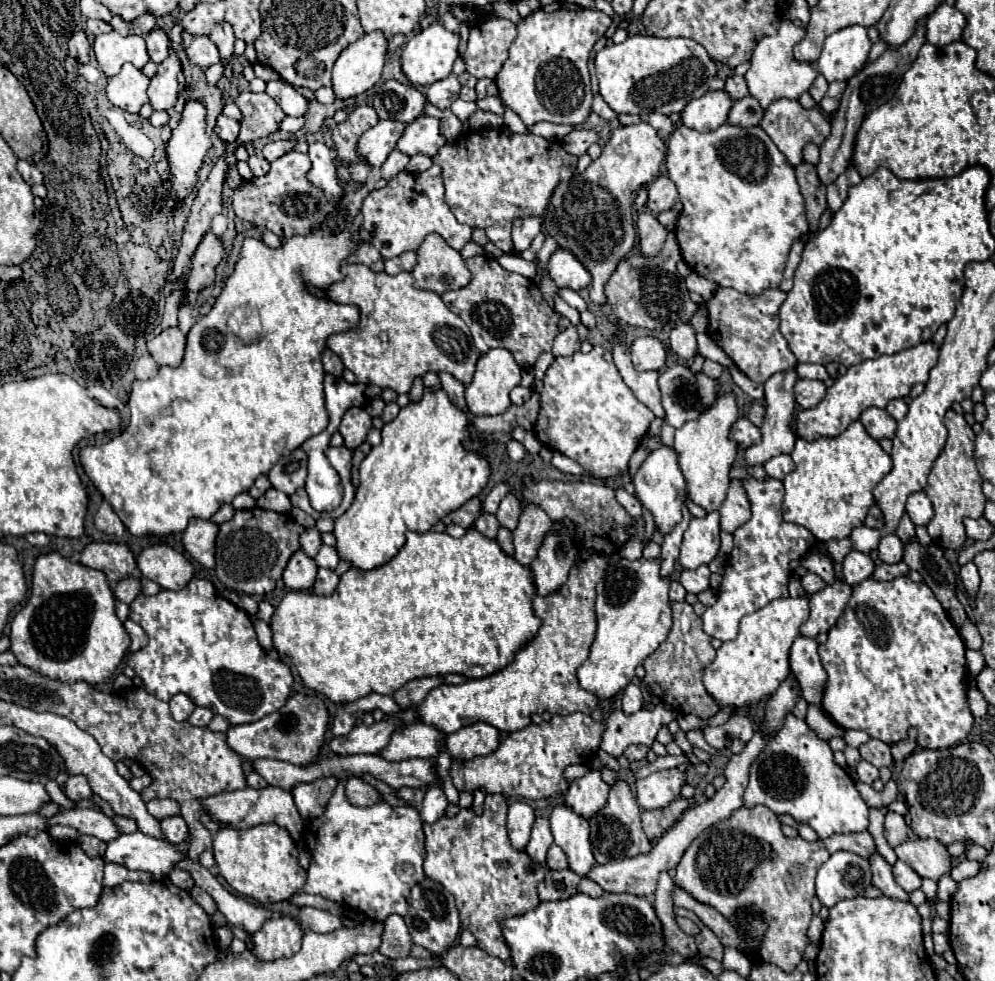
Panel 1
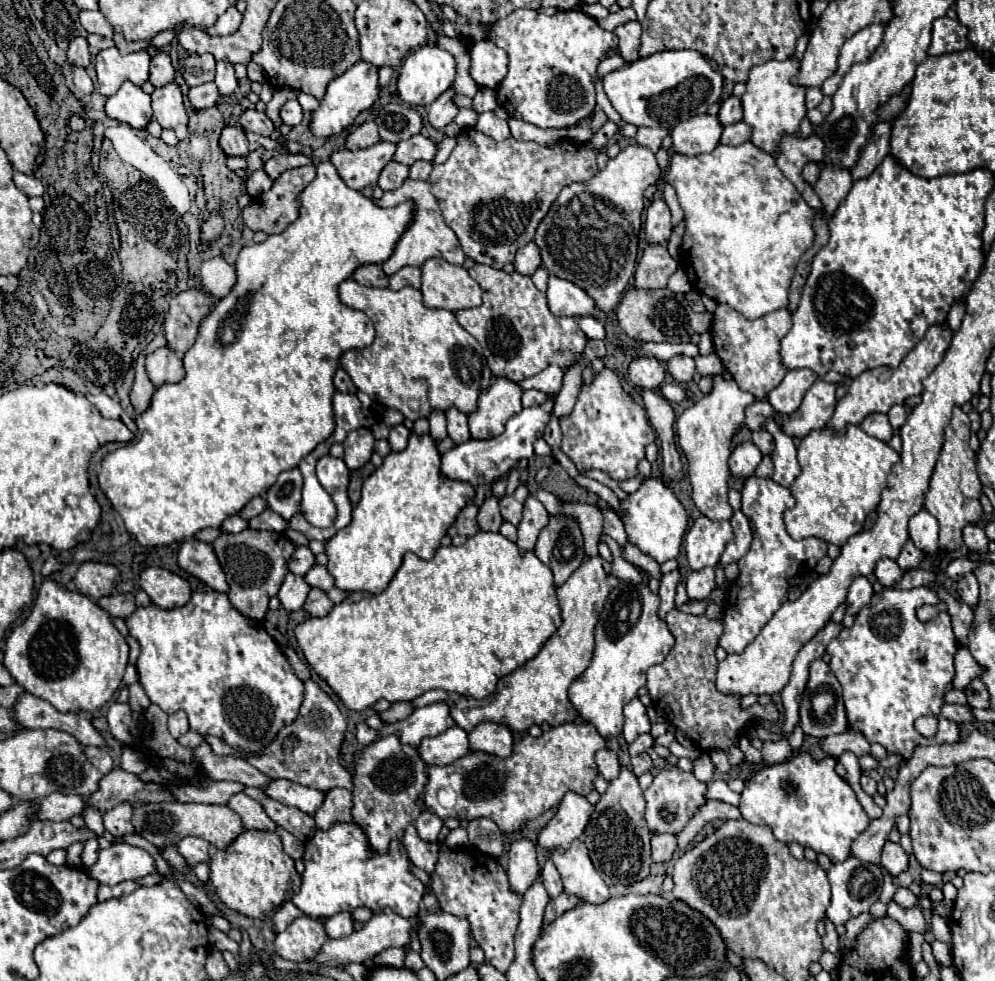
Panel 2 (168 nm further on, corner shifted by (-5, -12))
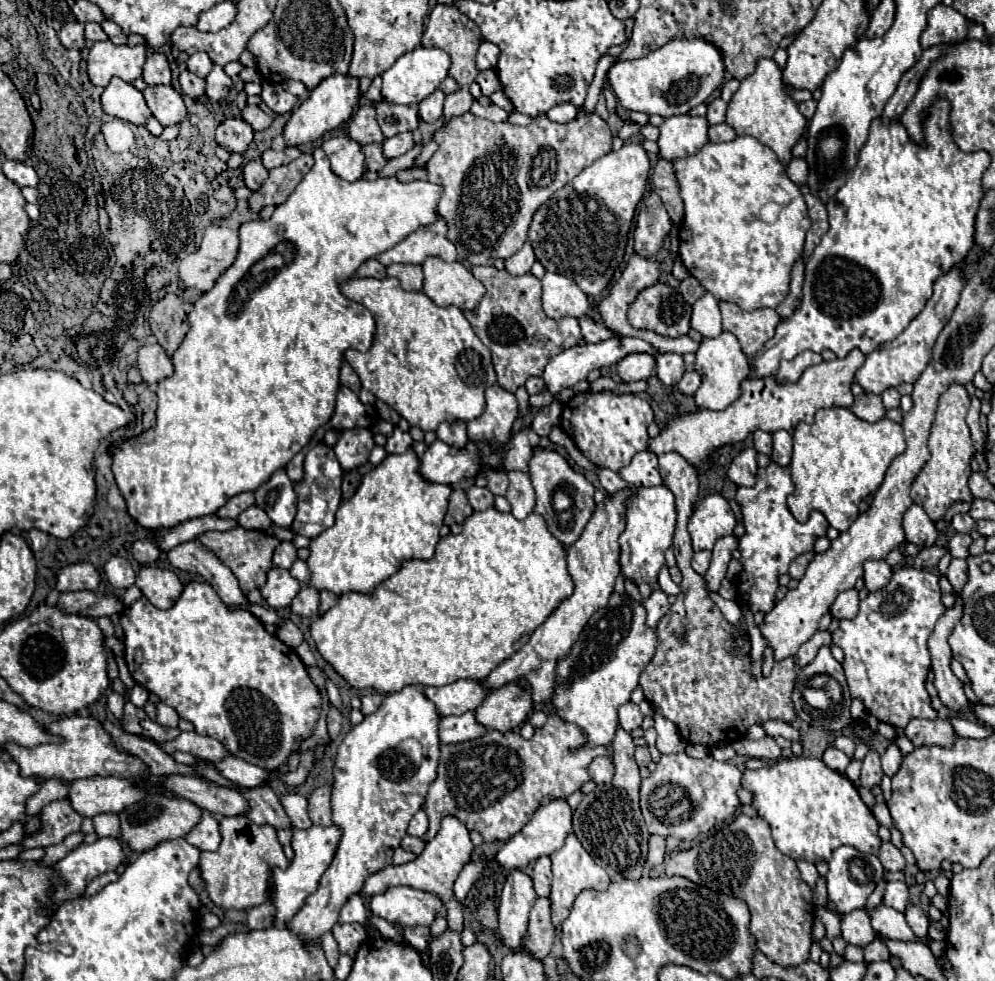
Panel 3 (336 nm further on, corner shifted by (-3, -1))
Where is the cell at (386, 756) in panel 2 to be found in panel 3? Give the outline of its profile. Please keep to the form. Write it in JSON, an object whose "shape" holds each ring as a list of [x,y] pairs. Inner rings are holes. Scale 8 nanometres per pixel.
{"shape":[[[405,686],[399,692],[387,694],[385,702],[375,714],[353,726],[343,738],[335,768],[333,768],[333,824],[343,830],[339,848],[321,886],[311,894],[303,908],[285,922],[285,926],[301,940],[315,942],[331,932],[339,918],[341,906],[351,894],[359,894],[361,882],[391,864],[393,852],[401,846],[407,834],[407,824],[413,814],[423,806],[429,784],[437,778],[439,764],[439,714],[435,706],[415,686]],[[407,738],[421,744],[419,758],[413,756]]]}

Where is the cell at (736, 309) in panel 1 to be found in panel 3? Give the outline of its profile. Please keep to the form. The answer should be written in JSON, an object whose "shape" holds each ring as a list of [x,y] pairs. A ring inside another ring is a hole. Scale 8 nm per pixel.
{"shape":[[[719,302],[719,310],[723,316],[723,330],[737,336],[741,350],[749,360],[753,360],[761,346],[773,338],[777,324],[781,322],[781,316],[775,308],[745,312],[733,302]]]}

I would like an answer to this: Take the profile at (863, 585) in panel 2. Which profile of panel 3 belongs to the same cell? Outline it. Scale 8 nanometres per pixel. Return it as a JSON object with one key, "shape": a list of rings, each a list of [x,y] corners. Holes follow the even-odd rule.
{"shape":[[[855,588],[843,590],[835,598],[835,602],[831,606],[833,618],[839,618],[839,620],[843,620],[843,618],[855,618],[857,612],[859,612],[859,592]]]}

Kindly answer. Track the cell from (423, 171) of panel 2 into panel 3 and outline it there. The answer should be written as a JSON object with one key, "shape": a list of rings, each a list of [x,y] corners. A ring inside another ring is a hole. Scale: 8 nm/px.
{"shape":[[[419,142],[419,144],[415,144],[407,154],[389,160],[389,166],[385,166],[385,170],[379,172],[379,176],[393,176],[397,170],[403,170],[403,168],[413,166],[415,160],[419,158],[419,154],[423,152],[423,148],[425,148],[425,142]]]}

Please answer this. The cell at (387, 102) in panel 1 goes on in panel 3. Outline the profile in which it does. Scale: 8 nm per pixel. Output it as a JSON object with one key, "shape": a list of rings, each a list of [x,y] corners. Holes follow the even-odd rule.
{"shape":[[[387,100],[375,104],[377,110],[377,122],[381,126],[381,132],[385,138],[395,136],[399,132],[415,130],[419,124],[419,114],[415,106],[405,104],[391,104]]]}

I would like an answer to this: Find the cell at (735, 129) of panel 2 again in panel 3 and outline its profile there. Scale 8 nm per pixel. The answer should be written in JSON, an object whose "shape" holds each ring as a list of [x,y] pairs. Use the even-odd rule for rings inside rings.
{"shape":[[[727,122],[709,128],[709,140],[711,142],[727,142],[727,140],[733,140],[735,136],[737,136],[735,130]]]}

